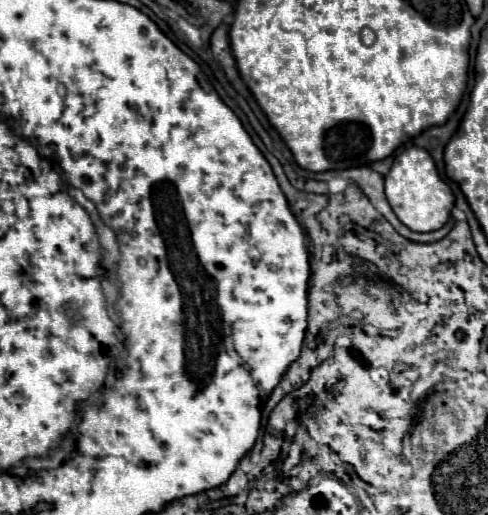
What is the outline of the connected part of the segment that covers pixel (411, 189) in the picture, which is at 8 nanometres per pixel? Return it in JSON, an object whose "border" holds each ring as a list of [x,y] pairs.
{"border":[[[411,146],[395,156],[395,162],[385,176],[385,192],[395,216],[413,232],[439,230],[447,222],[455,202],[449,184],[445,184],[437,174],[433,158],[419,146]]]}

